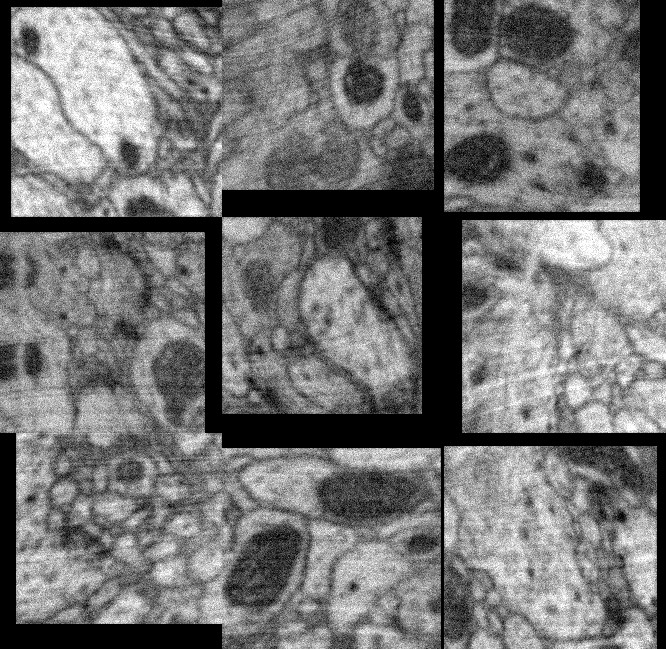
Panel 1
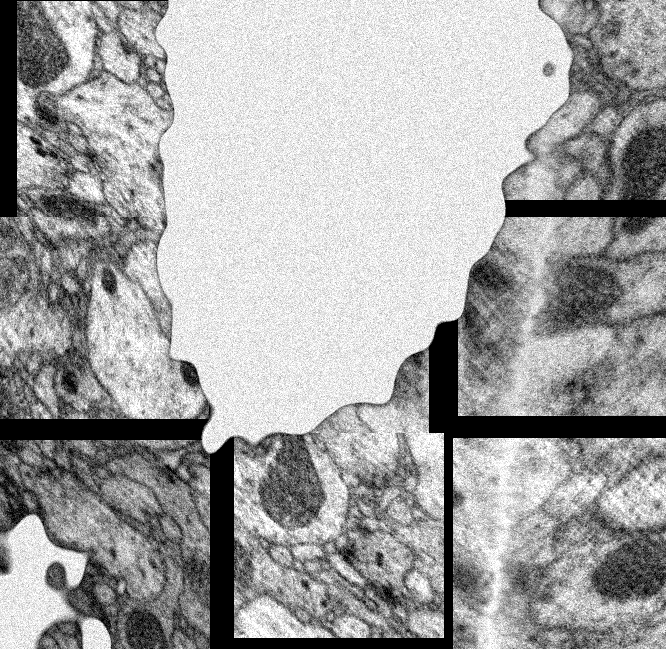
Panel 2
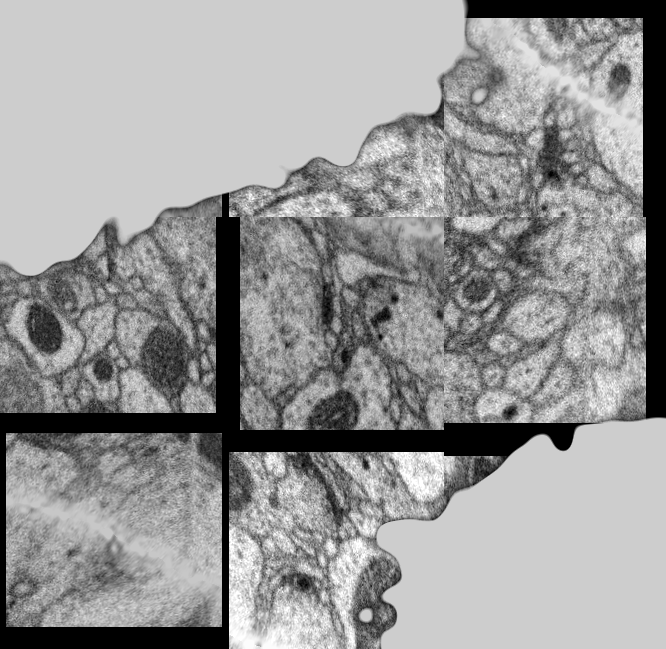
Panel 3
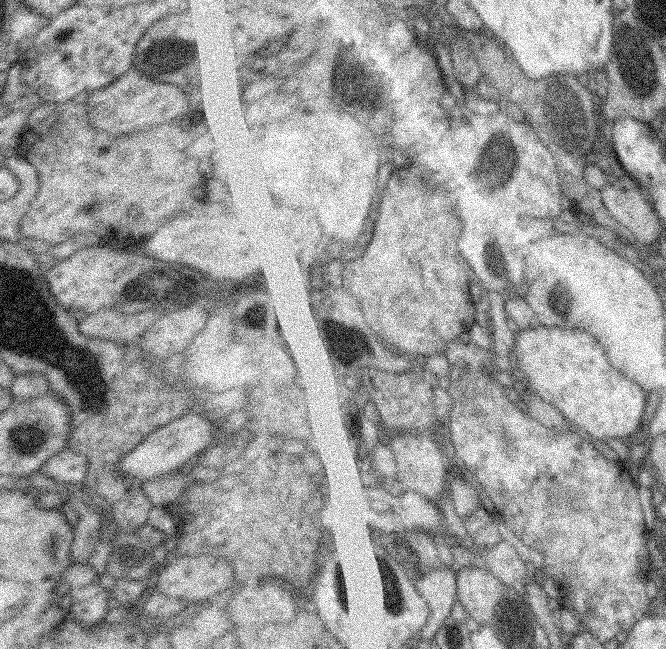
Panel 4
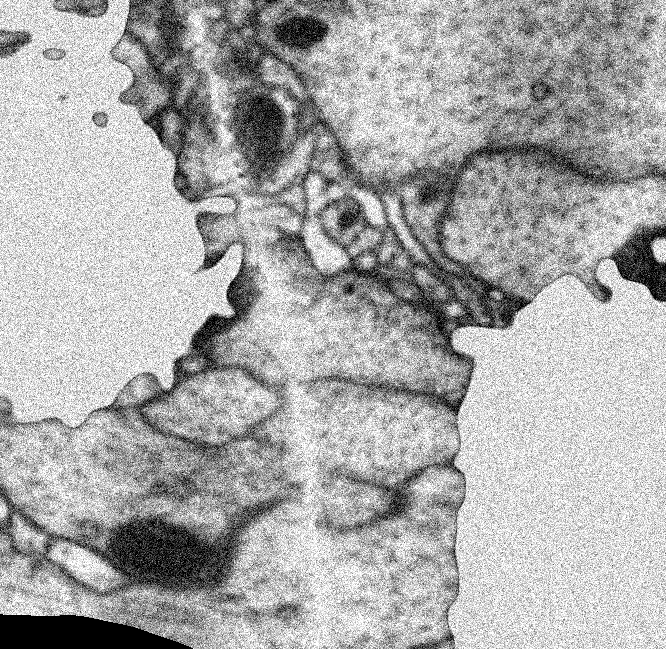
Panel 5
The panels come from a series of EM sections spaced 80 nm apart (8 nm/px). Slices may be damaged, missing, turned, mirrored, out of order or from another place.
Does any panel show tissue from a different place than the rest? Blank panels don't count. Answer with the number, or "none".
5

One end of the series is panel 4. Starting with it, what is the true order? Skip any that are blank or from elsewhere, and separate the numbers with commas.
4, 3, 2, 1

